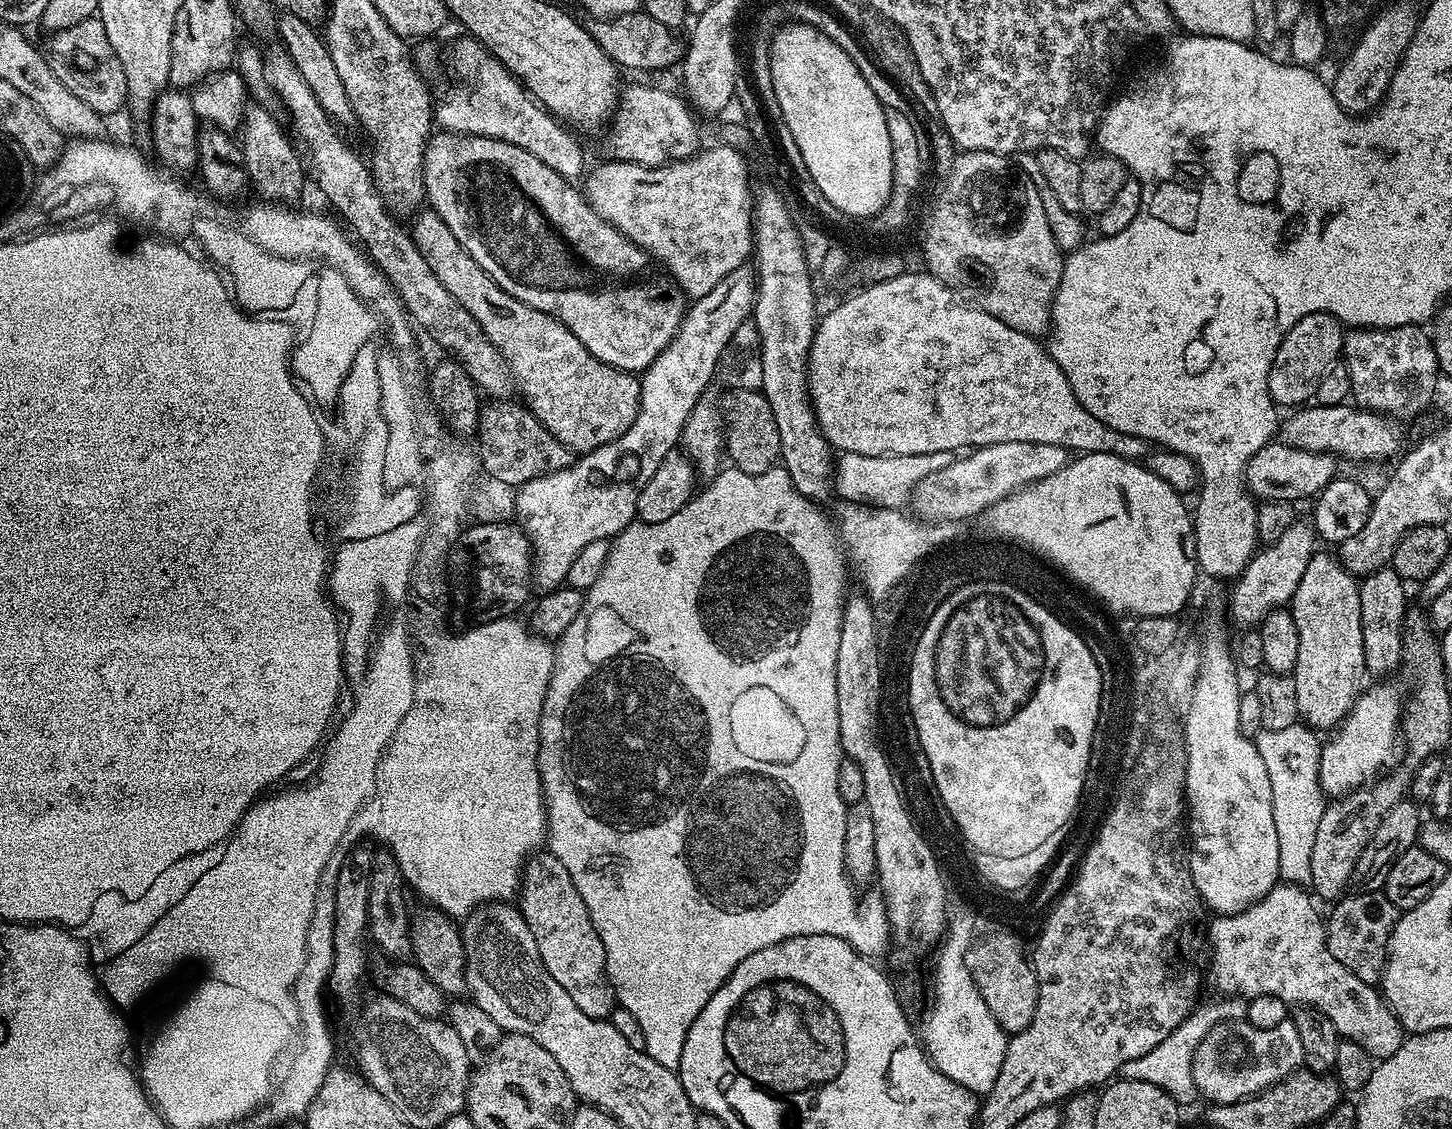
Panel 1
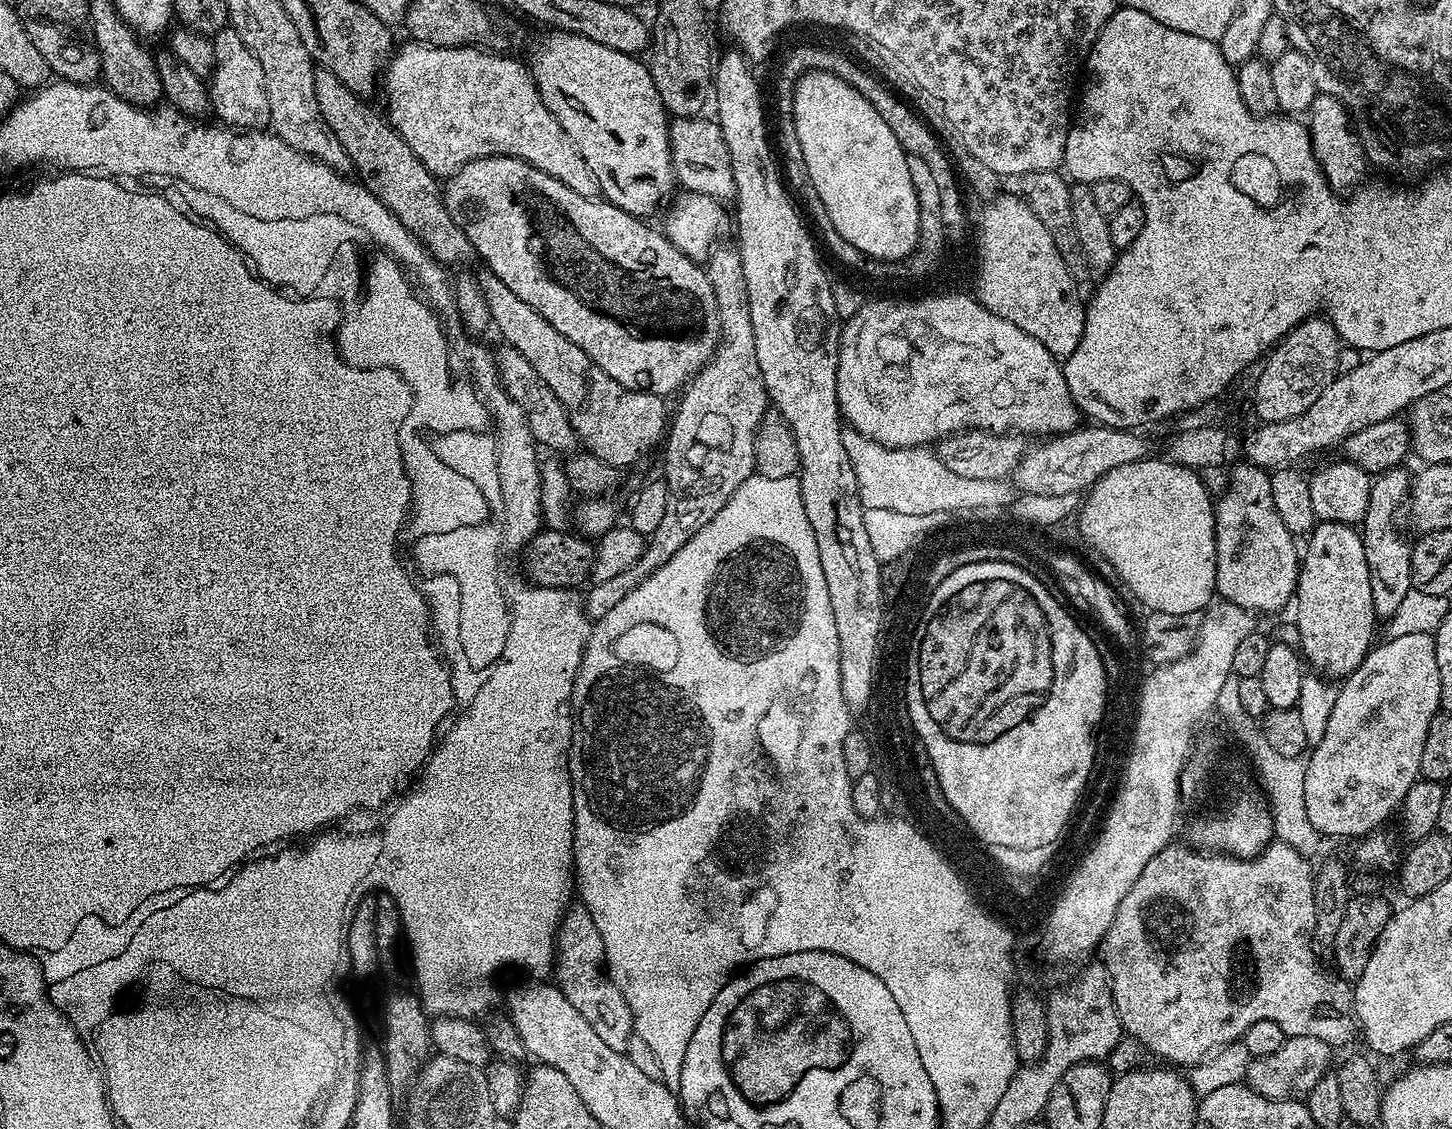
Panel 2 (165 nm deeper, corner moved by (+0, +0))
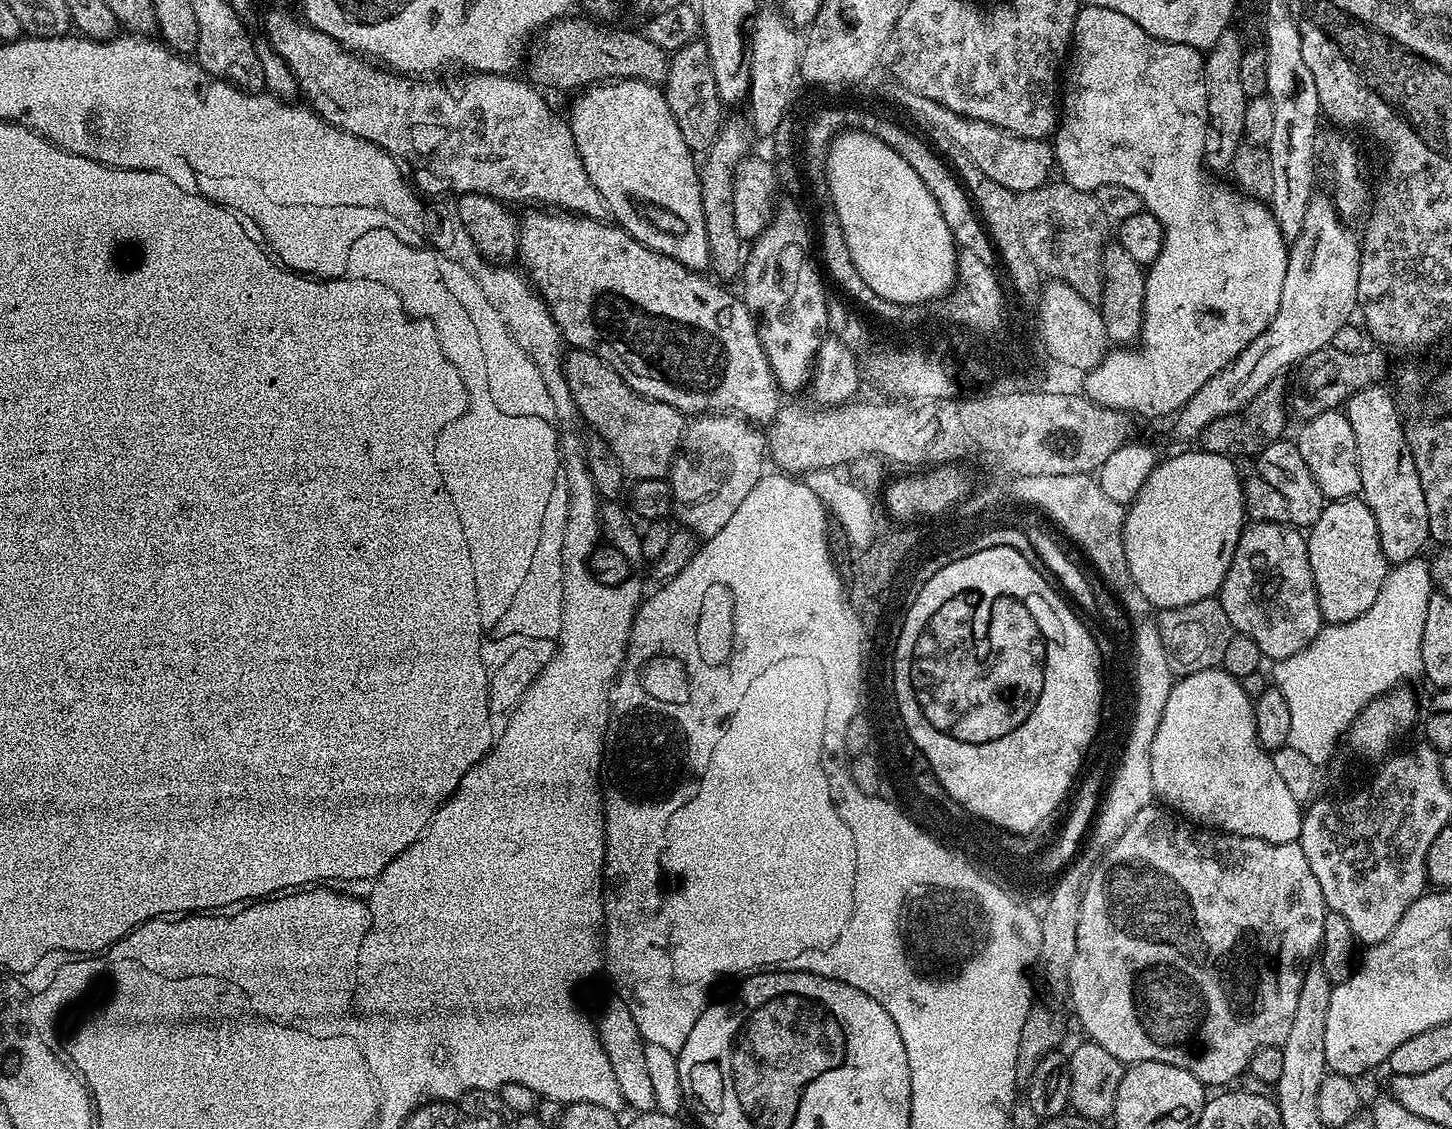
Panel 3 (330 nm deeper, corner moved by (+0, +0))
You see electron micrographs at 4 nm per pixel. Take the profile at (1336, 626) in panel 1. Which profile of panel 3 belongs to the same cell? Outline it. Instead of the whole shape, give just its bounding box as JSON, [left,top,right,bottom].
[1307,498,1390,624]

